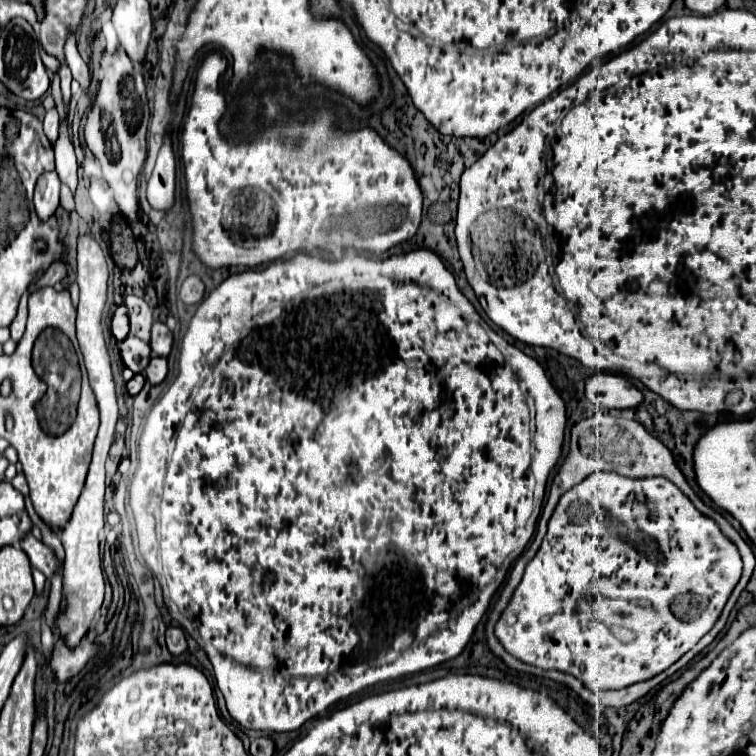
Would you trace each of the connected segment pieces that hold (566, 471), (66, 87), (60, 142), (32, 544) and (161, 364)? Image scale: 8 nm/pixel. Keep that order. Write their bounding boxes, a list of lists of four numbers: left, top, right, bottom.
[[537,411,755,605],[61,65,71,115],[55,117,77,193],[19,533,61,575],[145,357,167,385]]

